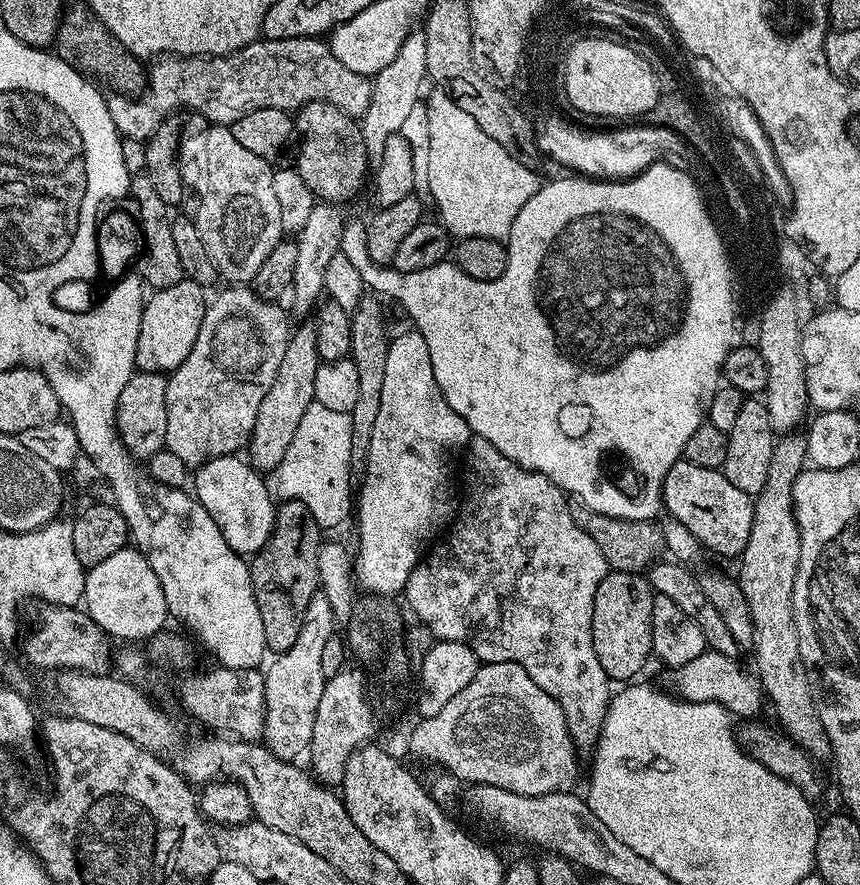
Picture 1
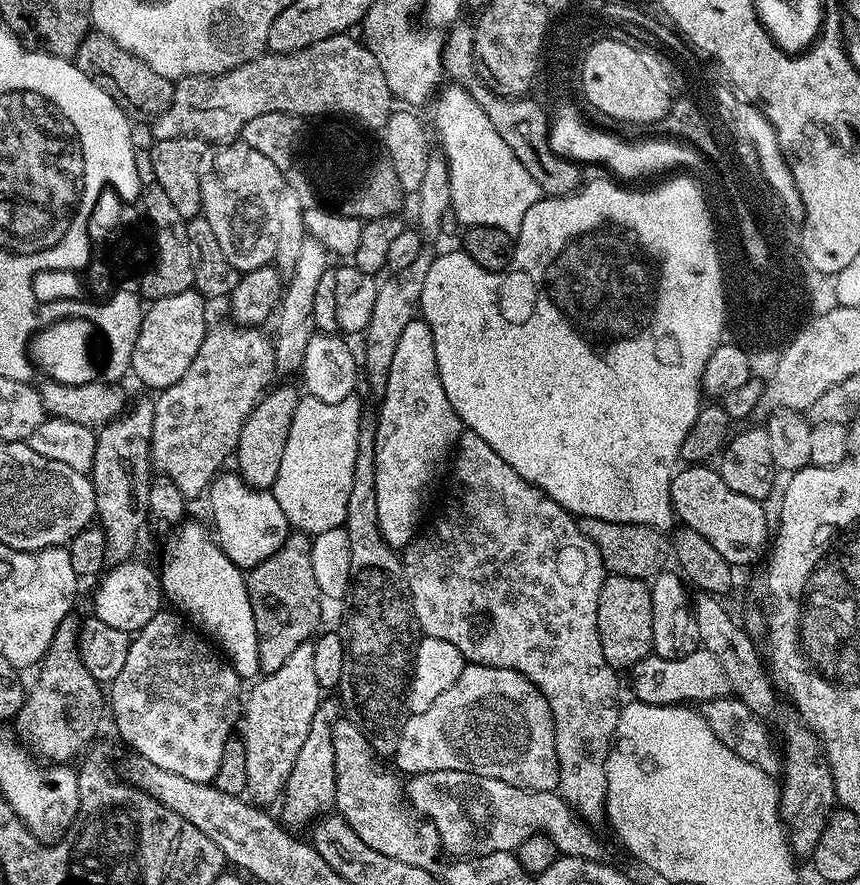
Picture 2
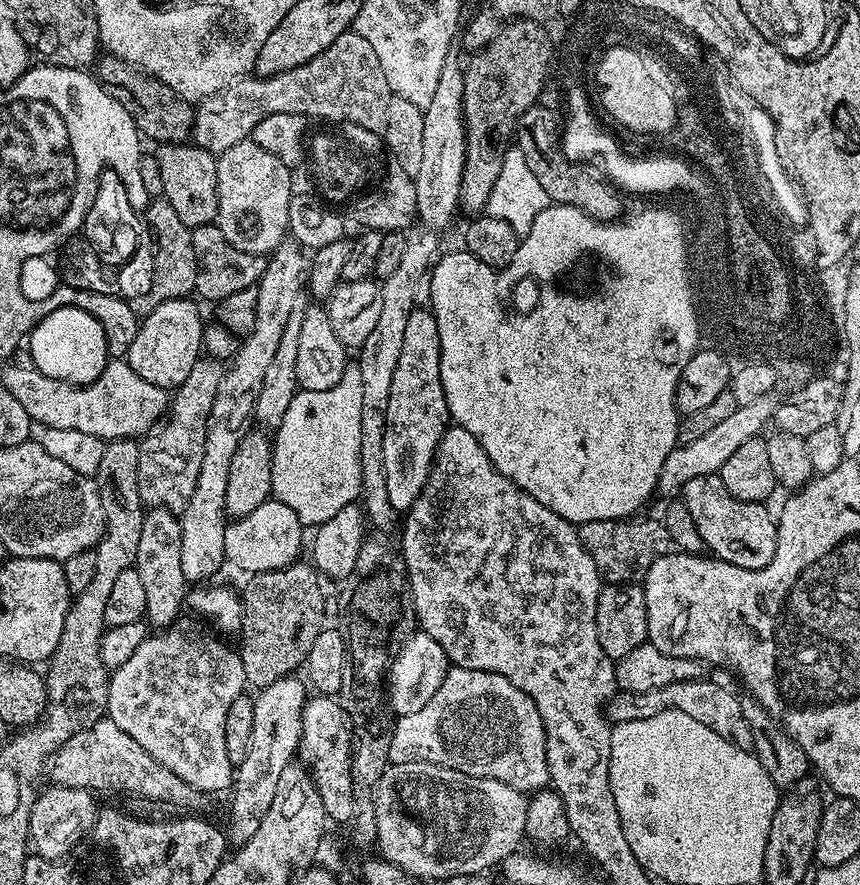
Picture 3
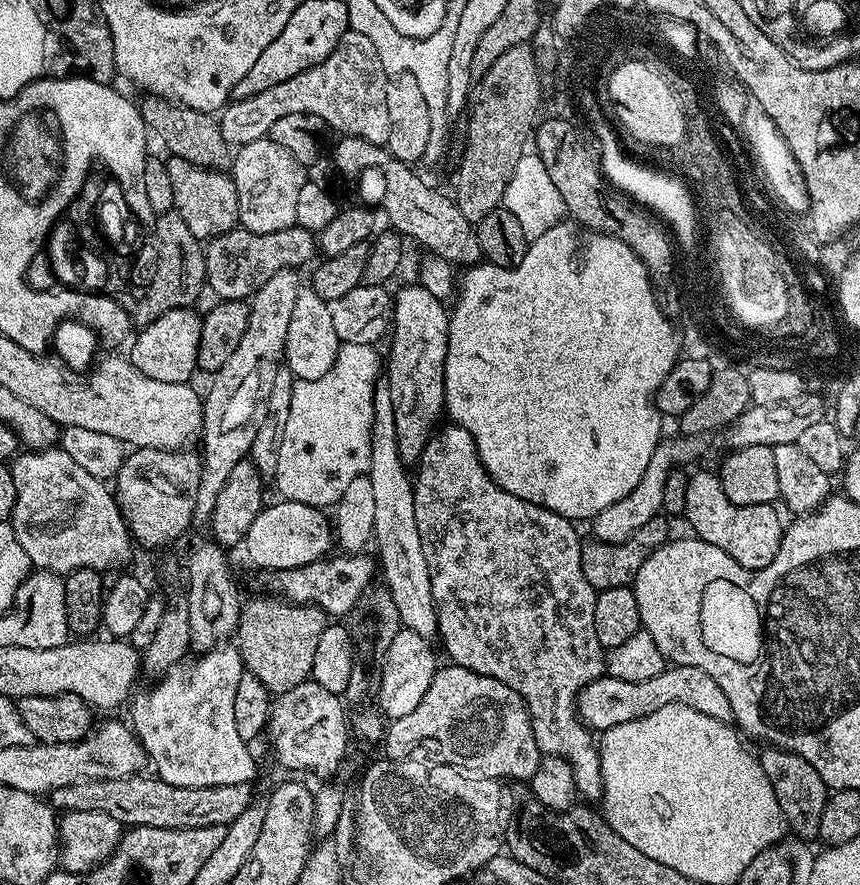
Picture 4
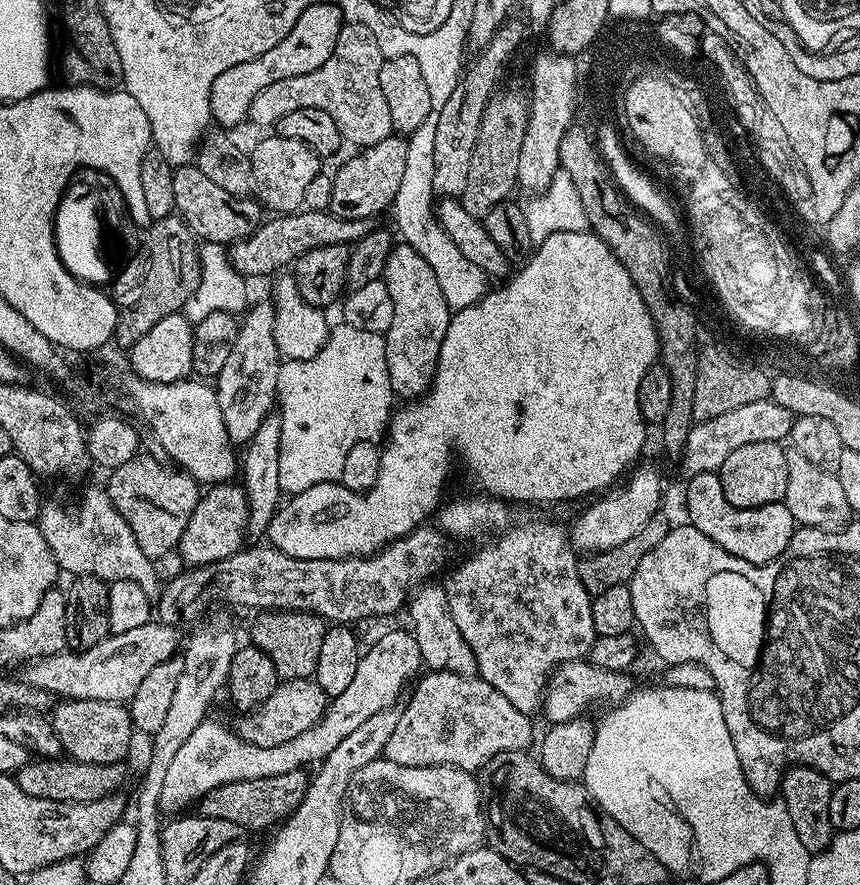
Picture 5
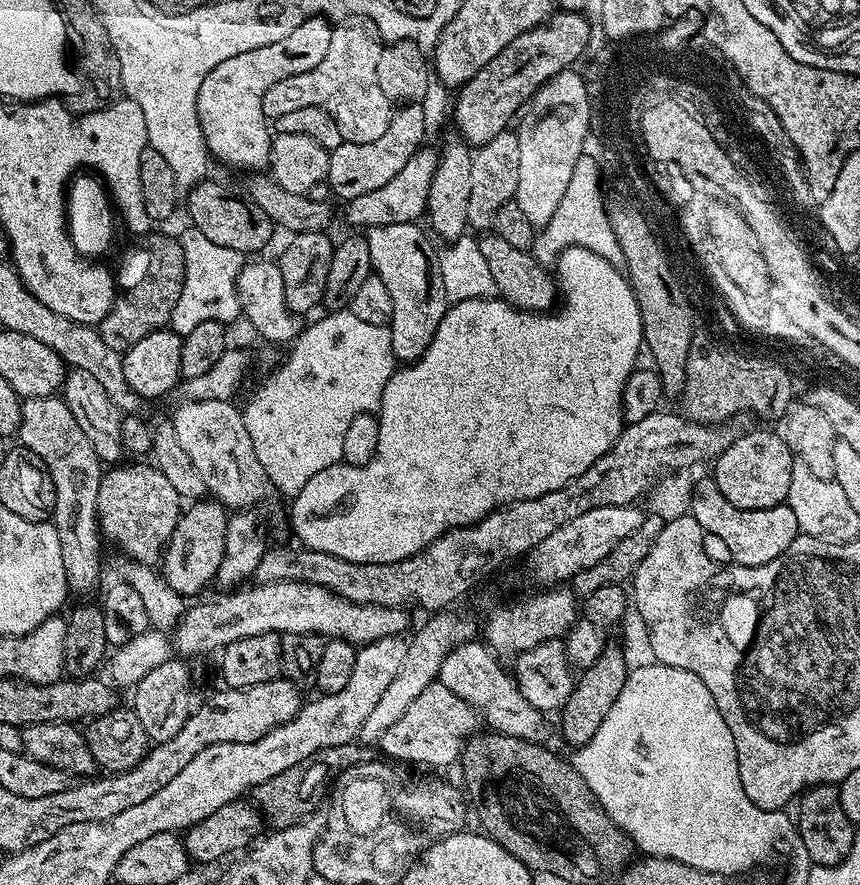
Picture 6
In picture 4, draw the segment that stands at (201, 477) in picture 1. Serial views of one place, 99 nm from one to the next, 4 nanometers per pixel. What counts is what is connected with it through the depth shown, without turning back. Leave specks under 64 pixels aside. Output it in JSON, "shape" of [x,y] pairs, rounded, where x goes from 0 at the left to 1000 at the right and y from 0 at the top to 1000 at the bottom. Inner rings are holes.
{"shape":[[[327,564],[324,568],[313,568],[302,575],[300,585],[295,585],[281,616],[290,635],[299,637],[297,641],[302,644],[333,644],[378,632],[388,619],[388,597],[383,584],[380,588],[373,575],[351,567]]]}

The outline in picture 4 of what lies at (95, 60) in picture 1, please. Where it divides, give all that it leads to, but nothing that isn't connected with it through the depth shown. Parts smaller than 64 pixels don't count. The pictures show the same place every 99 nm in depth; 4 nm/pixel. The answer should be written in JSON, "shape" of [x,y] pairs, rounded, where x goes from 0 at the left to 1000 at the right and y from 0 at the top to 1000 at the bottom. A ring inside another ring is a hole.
{"shape":[[[176,106],[166,111],[169,113],[162,114],[160,121],[169,146],[180,157],[183,154],[197,167],[194,171],[199,175],[216,179],[216,183],[226,183],[226,188],[236,190],[260,192],[269,186],[271,168],[263,160],[263,156],[258,156],[258,147],[248,128],[231,127],[215,118],[206,118],[203,113],[190,113],[186,108]]]}

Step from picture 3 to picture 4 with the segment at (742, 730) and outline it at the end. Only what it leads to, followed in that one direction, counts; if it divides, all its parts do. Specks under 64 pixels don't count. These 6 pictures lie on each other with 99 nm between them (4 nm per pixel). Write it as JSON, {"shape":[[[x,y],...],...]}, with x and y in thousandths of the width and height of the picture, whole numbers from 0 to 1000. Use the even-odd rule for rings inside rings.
{"shape":[[[773,753],[770,762],[751,766],[751,771],[723,771],[723,766],[703,762],[683,773],[670,785],[670,803],[674,807],[674,814],[693,829],[701,829],[714,820],[723,820],[723,816],[751,811],[760,807],[760,802],[770,802],[770,798],[780,795],[802,798],[802,802],[812,802],[831,814],[851,814],[849,789],[844,789],[840,775],[835,775],[835,771],[830,771],[830,766],[821,762],[821,757],[812,757],[812,753]]]}

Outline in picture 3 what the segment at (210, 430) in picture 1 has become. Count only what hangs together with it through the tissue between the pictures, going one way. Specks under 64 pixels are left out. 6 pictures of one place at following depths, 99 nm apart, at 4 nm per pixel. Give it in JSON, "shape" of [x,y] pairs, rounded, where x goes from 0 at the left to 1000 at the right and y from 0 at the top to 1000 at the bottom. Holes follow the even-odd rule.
{"shape":[[[250,405],[229,407],[216,432],[203,440],[193,467],[194,473],[162,498],[160,549],[169,571],[178,574],[195,574],[210,580],[226,558],[230,533],[235,531],[235,515],[240,513],[240,486],[244,472],[244,459],[258,432],[262,417]]]}

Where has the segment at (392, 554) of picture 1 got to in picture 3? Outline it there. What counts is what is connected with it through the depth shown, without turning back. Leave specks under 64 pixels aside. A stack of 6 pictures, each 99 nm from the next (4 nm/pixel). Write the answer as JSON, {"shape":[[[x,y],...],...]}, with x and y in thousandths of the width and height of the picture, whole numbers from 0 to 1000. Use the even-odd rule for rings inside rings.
{"shape":[[[485,346],[477,355],[472,367],[467,401],[464,402],[463,414],[458,417],[458,427],[453,432],[453,455],[449,458],[449,490],[445,495],[449,558],[453,558],[453,572],[458,572],[462,580],[473,580],[474,574],[481,572],[486,558],[491,558],[491,549],[495,549],[495,540],[500,536],[505,508],[509,508],[509,499],[521,482],[523,482],[523,471],[514,436],[509,364],[497,347]]]}

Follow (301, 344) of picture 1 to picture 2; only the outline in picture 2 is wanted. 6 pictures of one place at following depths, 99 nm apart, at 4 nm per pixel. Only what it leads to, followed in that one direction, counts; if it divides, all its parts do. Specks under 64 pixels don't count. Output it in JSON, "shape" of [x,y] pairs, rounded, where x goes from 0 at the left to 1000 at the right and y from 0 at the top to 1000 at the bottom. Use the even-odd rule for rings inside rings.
{"shape":[[[330,432],[327,438],[317,437],[302,449],[291,463],[281,486],[277,490],[277,504],[272,512],[273,532],[292,551],[315,554],[328,528],[328,512],[333,510],[333,495],[337,495],[337,477],[342,477],[342,463],[351,451],[350,444]]]}

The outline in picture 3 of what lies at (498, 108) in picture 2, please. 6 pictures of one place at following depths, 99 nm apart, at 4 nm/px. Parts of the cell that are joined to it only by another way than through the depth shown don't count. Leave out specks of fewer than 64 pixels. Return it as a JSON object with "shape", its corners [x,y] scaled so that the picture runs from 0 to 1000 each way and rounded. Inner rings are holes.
{"shape":[[[624,120],[612,124],[607,133],[600,139],[598,155],[599,166],[607,169],[607,179],[616,186],[621,201],[635,215],[638,227],[643,231],[657,231],[674,235],[684,244],[693,249],[720,250],[722,218],[717,217],[712,205],[697,189],[693,190],[685,183],[664,181],[658,179],[653,166],[653,131],[642,122]]]}

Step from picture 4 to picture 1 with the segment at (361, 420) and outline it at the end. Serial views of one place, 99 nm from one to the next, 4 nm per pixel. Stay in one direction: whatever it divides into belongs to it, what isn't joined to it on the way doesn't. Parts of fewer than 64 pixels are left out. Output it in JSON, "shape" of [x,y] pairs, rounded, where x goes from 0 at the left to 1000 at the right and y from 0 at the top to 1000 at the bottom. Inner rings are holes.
{"shape":[[[364,454],[356,468],[351,468],[351,477],[337,498],[337,508],[333,508],[333,518],[328,518],[323,530],[327,562],[351,567],[377,599],[393,595],[403,583],[406,586],[412,574],[412,544],[407,536],[408,485],[406,467],[383,463]]]}

